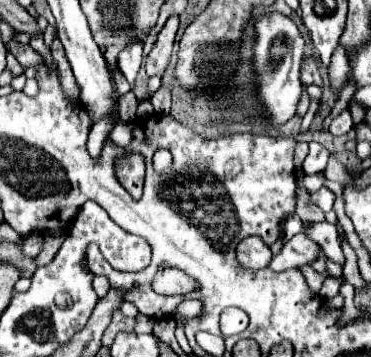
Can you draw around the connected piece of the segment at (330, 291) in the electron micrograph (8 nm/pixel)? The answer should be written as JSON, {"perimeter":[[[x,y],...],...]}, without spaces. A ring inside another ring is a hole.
{"perimeter":[[[329,277],[329,279],[325,279],[319,295],[324,300],[333,298],[337,295],[337,291],[339,291],[339,287],[341,287],[343,281],[345,281],[345,277]]]}

